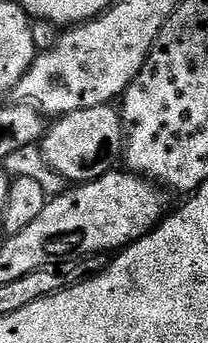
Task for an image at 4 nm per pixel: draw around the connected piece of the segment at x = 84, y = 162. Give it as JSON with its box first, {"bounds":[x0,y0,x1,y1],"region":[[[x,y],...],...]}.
{"bounds":[41,104,125,184],"region":[[[102,104],[60,116],[44,132],[41,147],[45,162],[49,162],[49,166],[53,166],[65,182],[87,184],[101,178],[125,156],[125,129],[120,109],[111,104]]]}

